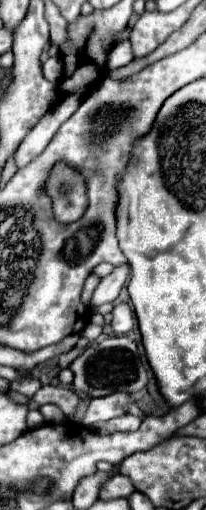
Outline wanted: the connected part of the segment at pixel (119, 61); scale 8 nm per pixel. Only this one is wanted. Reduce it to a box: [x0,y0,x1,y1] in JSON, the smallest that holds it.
[106,39,134,70]

